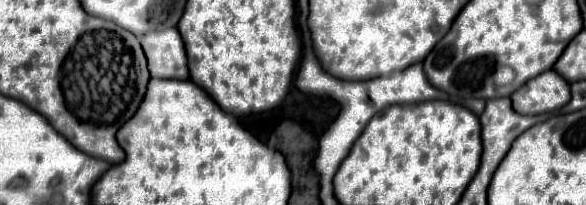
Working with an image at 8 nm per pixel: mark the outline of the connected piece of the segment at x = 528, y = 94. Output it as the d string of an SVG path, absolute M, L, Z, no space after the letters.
M548 70L528 80L512 96L512 106L520 114L544 114L560 110L570 100L570 84L556 72Z

